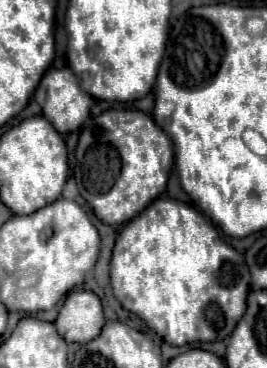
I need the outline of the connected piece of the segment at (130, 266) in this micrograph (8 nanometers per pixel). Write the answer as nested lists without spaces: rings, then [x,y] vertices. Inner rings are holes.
[[[158,198],[118,234],[110,260],[110,282],[116,300],[126,310],[140,316],[164,342],[184,346],[190,342],[228,340],[234,322],[238,322],[242,310],[246,310],[250,272],[246,270],[244,256],[228,246],[200,212],[172,198]]]

